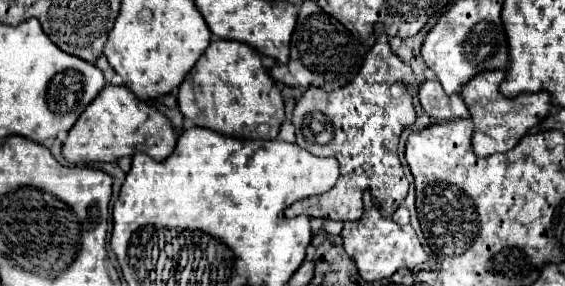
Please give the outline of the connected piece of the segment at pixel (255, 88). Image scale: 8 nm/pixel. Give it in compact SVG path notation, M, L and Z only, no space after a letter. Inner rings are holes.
M212 40L194 64L178 92L180 112L196 126L244 140L274 140L284 120L284 102L278 86L262 66L260 54L234 40Z

